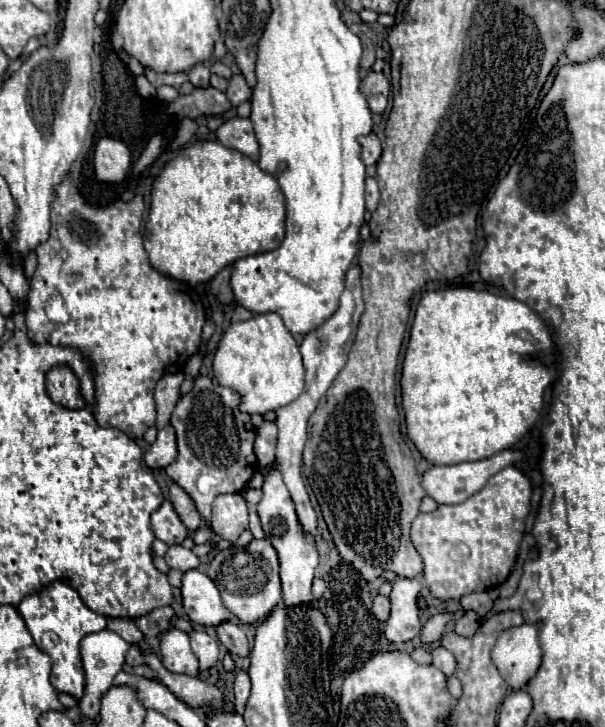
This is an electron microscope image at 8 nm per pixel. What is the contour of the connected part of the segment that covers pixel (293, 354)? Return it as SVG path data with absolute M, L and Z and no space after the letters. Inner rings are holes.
M276 312L230 324L218 344L212 370L220 386L240 394L240 410L248 414L278 410L296 400L304 390L304 364L298 344Z

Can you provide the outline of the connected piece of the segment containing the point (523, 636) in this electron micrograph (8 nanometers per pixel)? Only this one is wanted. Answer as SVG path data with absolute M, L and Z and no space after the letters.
M522 624L504 630L492 650L492 662L512 690L526 688L542 662L536 628Z

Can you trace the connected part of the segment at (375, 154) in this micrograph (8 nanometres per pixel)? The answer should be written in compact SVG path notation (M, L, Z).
M370 132L370 134L366 134L366 136L360 136L358 142L360 142L360 146L362 146L362 162L364 162L366 166L376 164L376 160L378 160L380 154L382 154L382 146L380 146L378 136L376 136L374 132Z

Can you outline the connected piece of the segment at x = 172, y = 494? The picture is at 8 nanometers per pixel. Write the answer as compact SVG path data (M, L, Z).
M172 484L172 486L170 486L168 498L170 498L170 502L172 502L172 506L174 506L178 518L182 520L182 524L184 524L184 526L188 528L188 532L192 534L192 532L200 526L200 522L202 522L202 518L200 518L198 510L196 510L192 498L190 498L178 484Z

